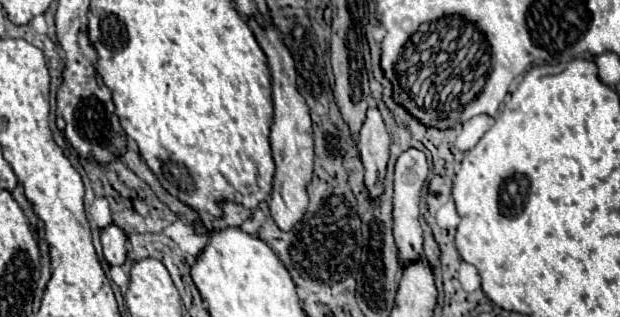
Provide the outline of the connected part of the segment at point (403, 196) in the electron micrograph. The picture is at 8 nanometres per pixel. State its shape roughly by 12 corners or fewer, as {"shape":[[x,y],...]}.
{"shape":[[421,150],[401,152],[393,178],[393,234],[399,260],[423,254]]}

